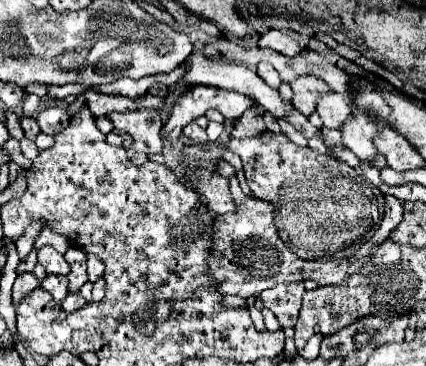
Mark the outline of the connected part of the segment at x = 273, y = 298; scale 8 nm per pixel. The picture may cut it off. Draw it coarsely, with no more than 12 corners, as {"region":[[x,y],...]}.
{"region":[[296,282],[260,294],[280,326],[294,326],[304,284]]}

